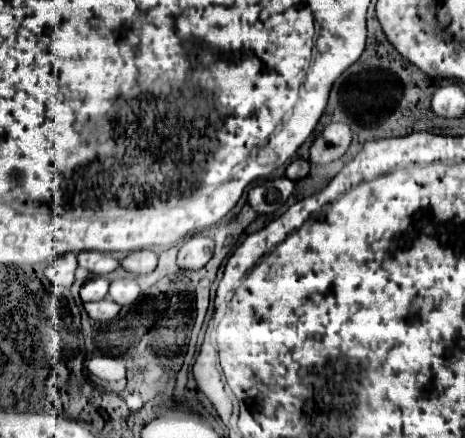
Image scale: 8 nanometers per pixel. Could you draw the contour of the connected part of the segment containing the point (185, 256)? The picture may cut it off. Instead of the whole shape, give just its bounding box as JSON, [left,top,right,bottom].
[178,233,214,269]

